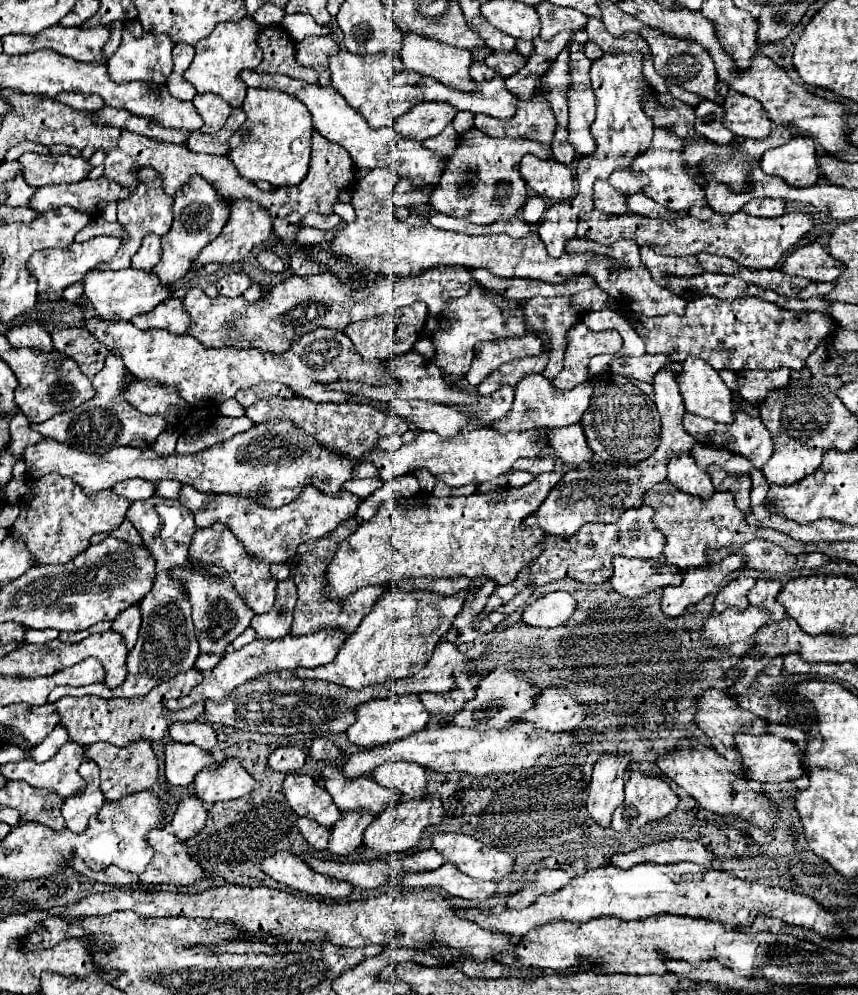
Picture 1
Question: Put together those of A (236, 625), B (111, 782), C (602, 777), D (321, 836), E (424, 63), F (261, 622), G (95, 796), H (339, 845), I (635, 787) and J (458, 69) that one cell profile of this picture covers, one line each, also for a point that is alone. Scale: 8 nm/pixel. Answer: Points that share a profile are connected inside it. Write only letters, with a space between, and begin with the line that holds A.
A
B
C
D
E J
F
G
H
I

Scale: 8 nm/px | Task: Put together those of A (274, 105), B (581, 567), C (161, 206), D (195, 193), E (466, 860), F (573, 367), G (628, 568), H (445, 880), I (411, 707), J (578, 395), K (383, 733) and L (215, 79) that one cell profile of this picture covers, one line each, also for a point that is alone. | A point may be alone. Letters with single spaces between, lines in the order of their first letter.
A
B
C
D
E
F
G
H
I K
J
L

